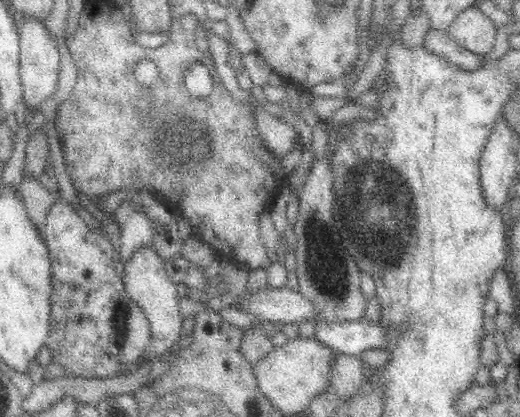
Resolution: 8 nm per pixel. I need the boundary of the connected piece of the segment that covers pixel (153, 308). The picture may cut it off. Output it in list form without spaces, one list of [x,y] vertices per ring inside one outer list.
[[[149,245],[133,250],[128,260],[123,262],[122,286],[127,297],[135,301],[146,315],[150,325],[150,347],[146,353],[146,361],[158,358],[170,351],[179,341],[181,322],[177,299],[182,294],[165,271],[166,260]]]

